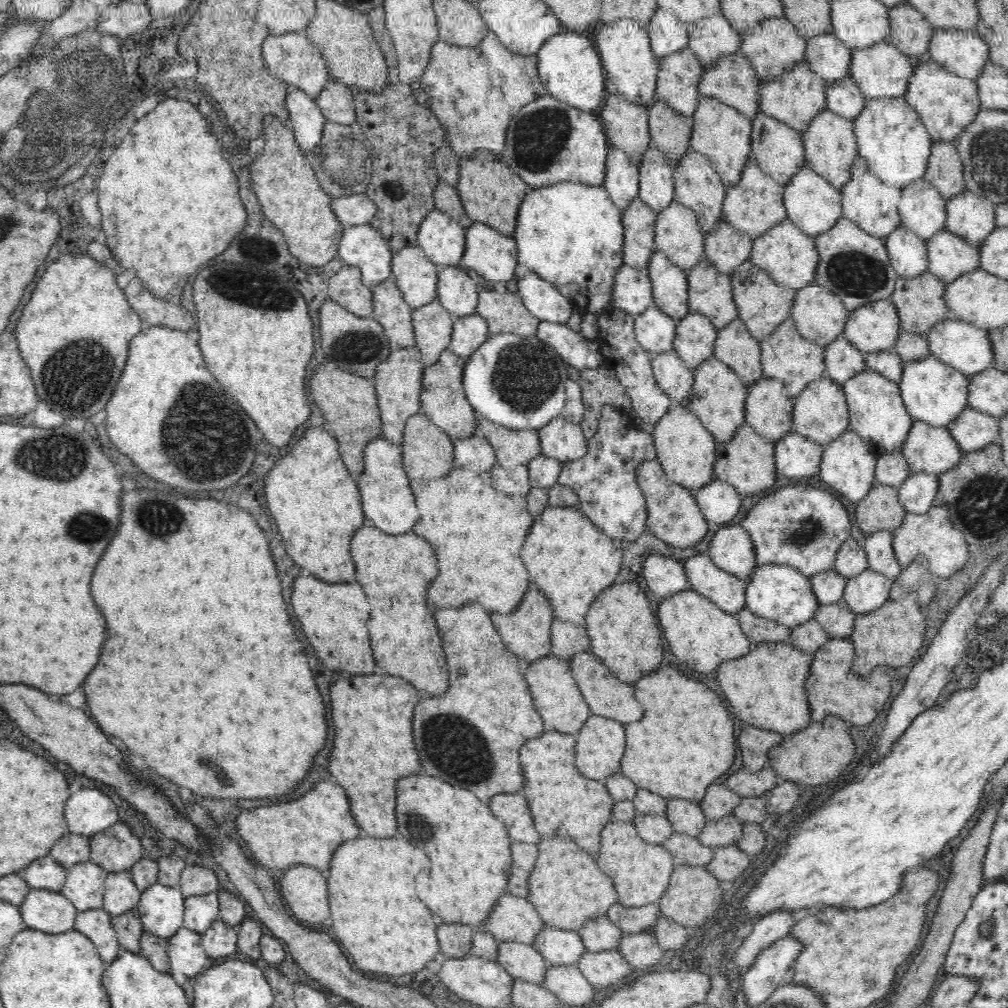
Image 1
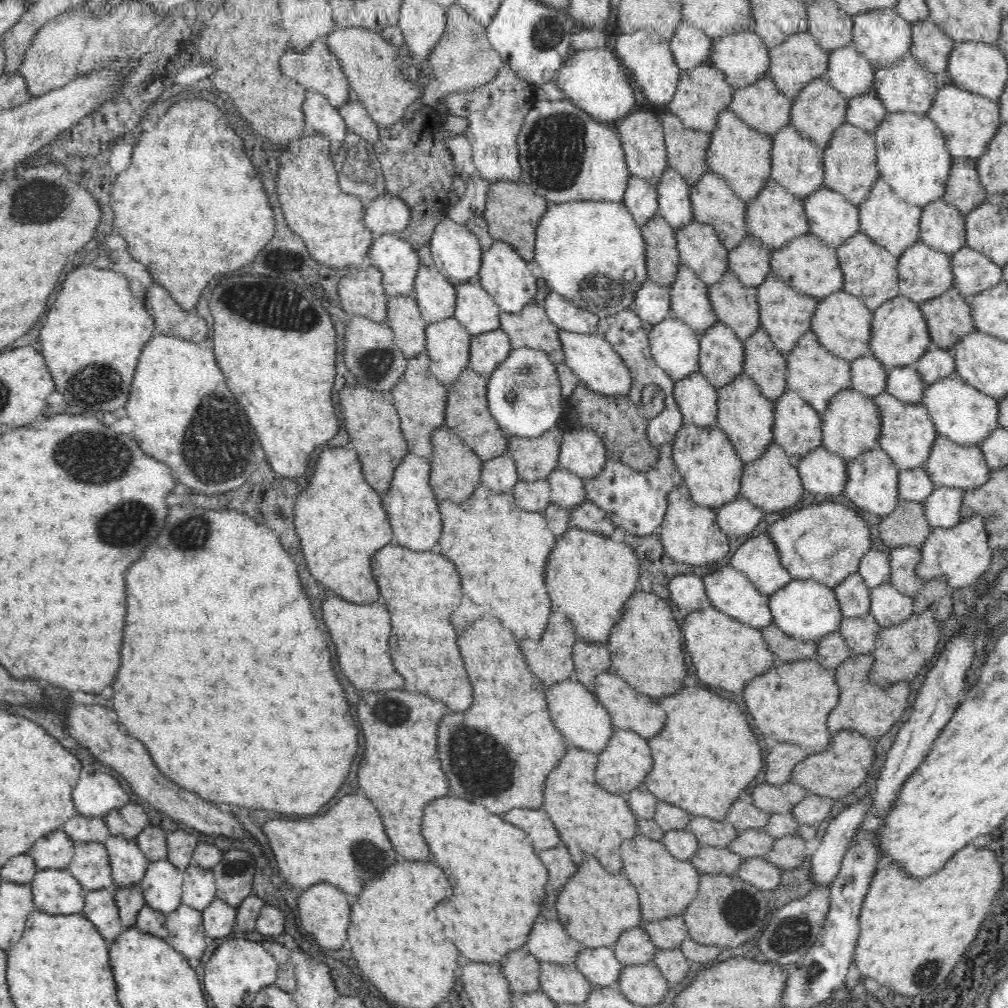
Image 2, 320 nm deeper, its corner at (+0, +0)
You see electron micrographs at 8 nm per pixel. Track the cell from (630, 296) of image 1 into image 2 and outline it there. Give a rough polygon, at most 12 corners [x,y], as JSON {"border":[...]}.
{"border":[[646,279],[632,307],[654,326],[672,316],[670,287]]}

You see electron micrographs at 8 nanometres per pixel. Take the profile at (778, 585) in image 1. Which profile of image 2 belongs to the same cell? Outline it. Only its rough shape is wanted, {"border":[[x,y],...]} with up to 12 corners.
{"border":[[792,579],[769,597],[773,624],[801,641],[840,632],[833,588]]}

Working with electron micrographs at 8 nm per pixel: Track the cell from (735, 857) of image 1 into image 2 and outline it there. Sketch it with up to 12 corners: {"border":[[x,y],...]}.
{"border":[[743,859],[737,876],[766,893],[784,885],[781,867]]}

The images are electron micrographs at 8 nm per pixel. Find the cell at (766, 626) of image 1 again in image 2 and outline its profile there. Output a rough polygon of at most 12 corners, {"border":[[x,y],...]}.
{"border":[[774,624],[761,631],[778,660],[816,659],[816,642],[791,637]]}

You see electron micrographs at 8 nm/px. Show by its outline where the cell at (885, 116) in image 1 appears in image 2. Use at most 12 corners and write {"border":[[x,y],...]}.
{"border":[[888,113],[879,176],[920,207],[943,198],[953,156],[928,116]]}

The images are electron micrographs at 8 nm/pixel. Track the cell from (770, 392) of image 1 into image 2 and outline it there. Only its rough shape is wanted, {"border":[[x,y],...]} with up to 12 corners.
{"border":[[796,391],[775,401],[773,437],[797,461],[822,446],[821,415]]}

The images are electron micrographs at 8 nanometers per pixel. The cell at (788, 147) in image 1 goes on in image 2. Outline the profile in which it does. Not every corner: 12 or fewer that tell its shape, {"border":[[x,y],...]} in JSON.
{"border":[[791,124],[773,136],[771,178],[805,199],[823,186],[824,149]]}

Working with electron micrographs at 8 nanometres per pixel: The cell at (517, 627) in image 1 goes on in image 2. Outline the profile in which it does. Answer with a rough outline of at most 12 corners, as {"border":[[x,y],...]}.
{"border":[[560,612],[540,640],[518,640],[528,668],[546,686],[574,677],[580,640]]}

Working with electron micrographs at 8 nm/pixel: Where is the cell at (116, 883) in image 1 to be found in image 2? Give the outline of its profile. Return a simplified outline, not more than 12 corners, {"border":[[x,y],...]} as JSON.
{"border":[[111,834],[114,887],[137,884],[149,861],[134,839]]}

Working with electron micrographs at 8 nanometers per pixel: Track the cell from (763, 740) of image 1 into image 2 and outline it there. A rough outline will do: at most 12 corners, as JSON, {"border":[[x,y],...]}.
{"border":[[774,743],[766,756],[769,785],[791,782],[791,772],[811,751]]}

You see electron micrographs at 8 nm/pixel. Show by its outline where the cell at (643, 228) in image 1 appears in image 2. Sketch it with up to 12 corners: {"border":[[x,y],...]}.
{"border":[[660,215],[640,227],[647,278],[670,287],[681,265],[676,230]]}

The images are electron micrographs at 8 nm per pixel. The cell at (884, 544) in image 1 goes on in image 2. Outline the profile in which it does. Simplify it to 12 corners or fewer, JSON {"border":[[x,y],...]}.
{"border":[[893,547],[891,585],[915,597],[926,583],[916,572],[921,549]]}

